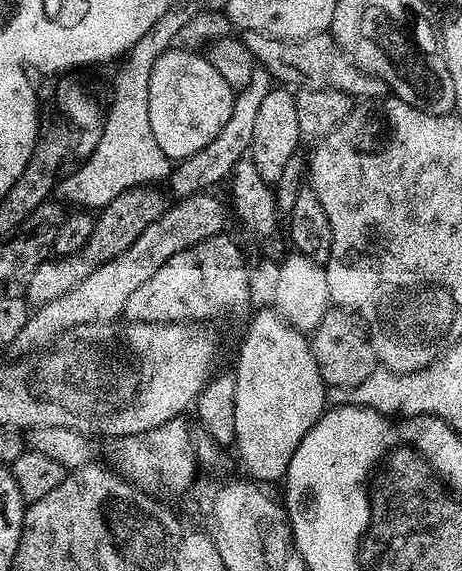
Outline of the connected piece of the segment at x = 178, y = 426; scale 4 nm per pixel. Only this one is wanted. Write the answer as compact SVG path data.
M184 417L173 418L149 432L112 439L108 443L108 465L146 492L157 492L160 486L166 486L169 490L183 490L189 485L192 487L199 467L197 453L193 450L191 426L185 421Z

